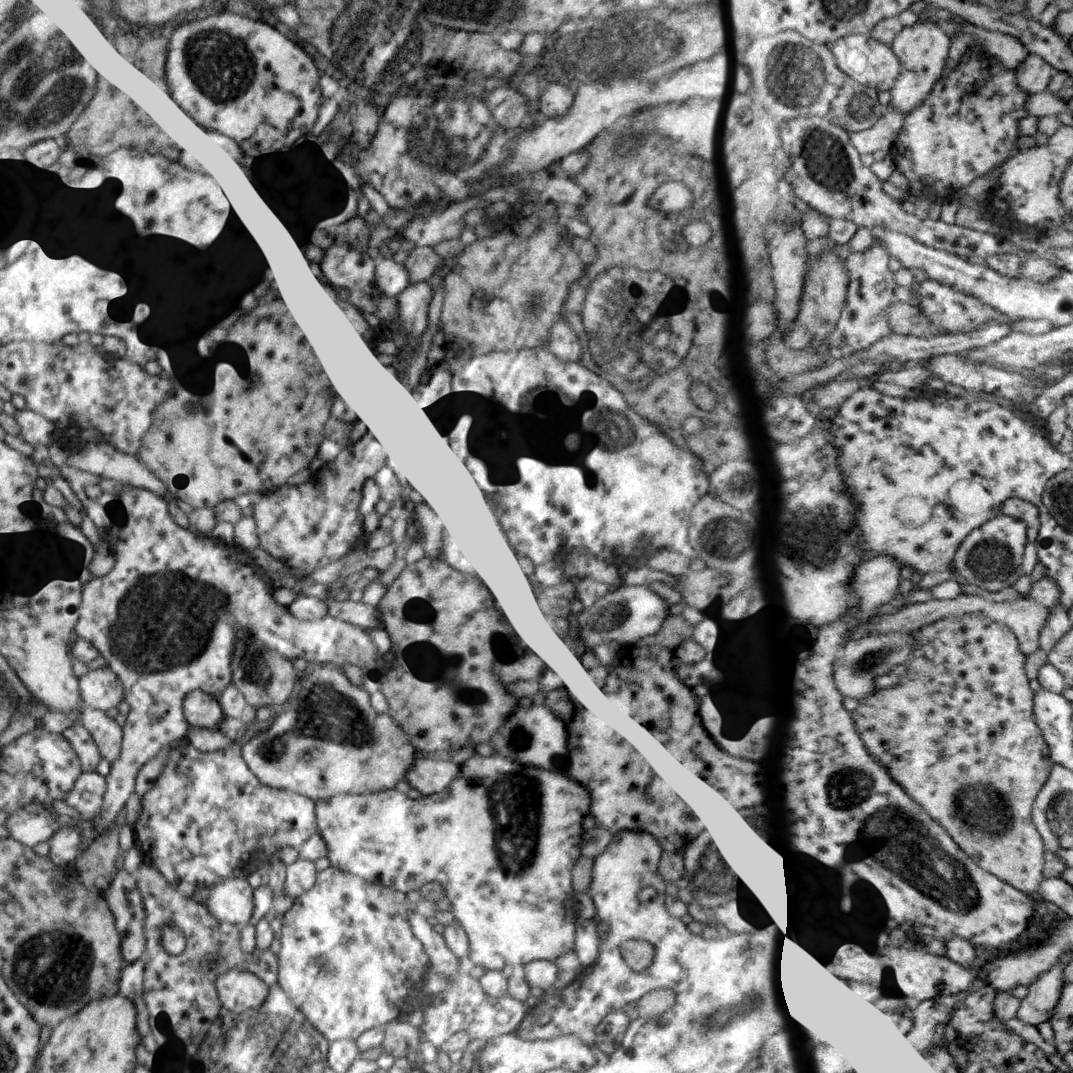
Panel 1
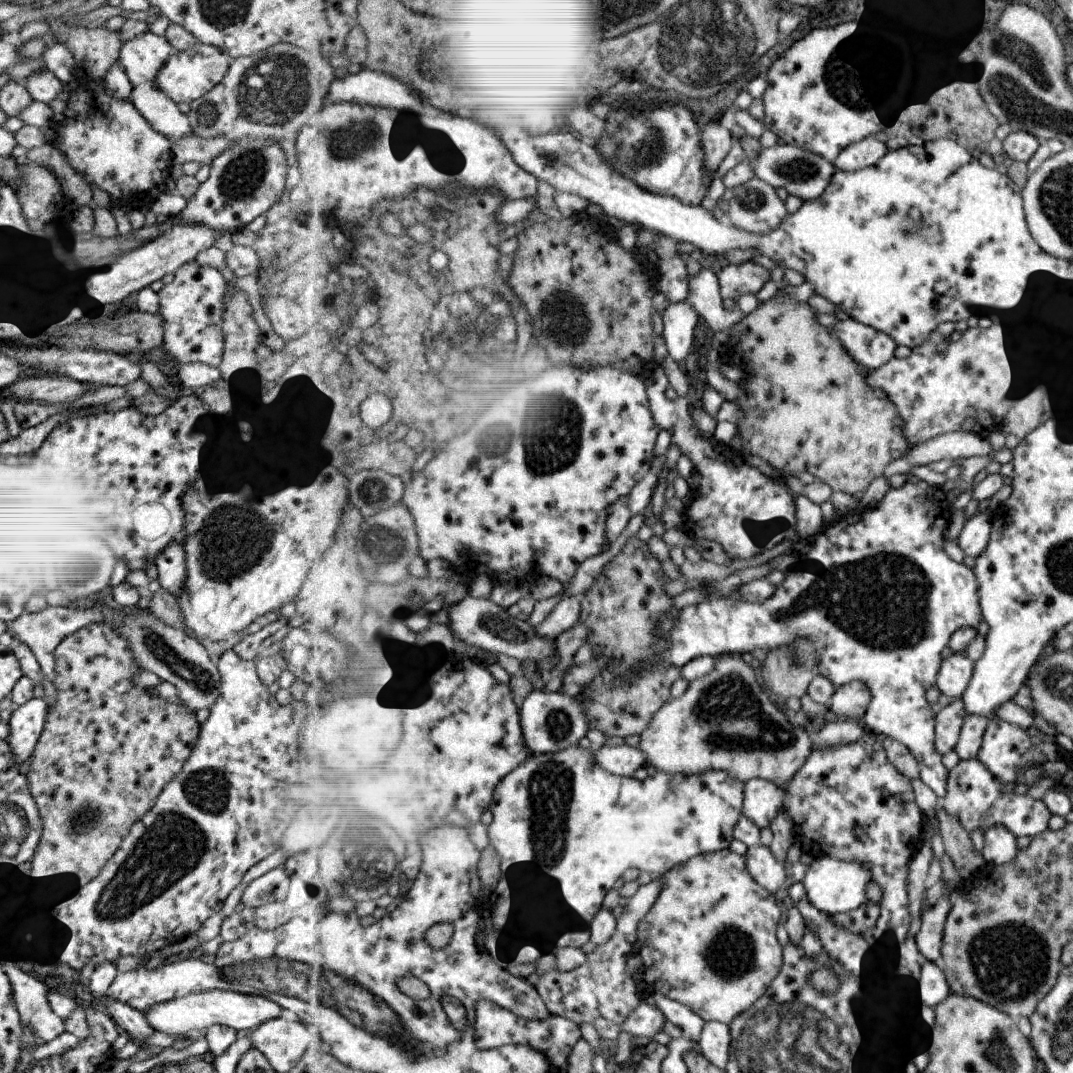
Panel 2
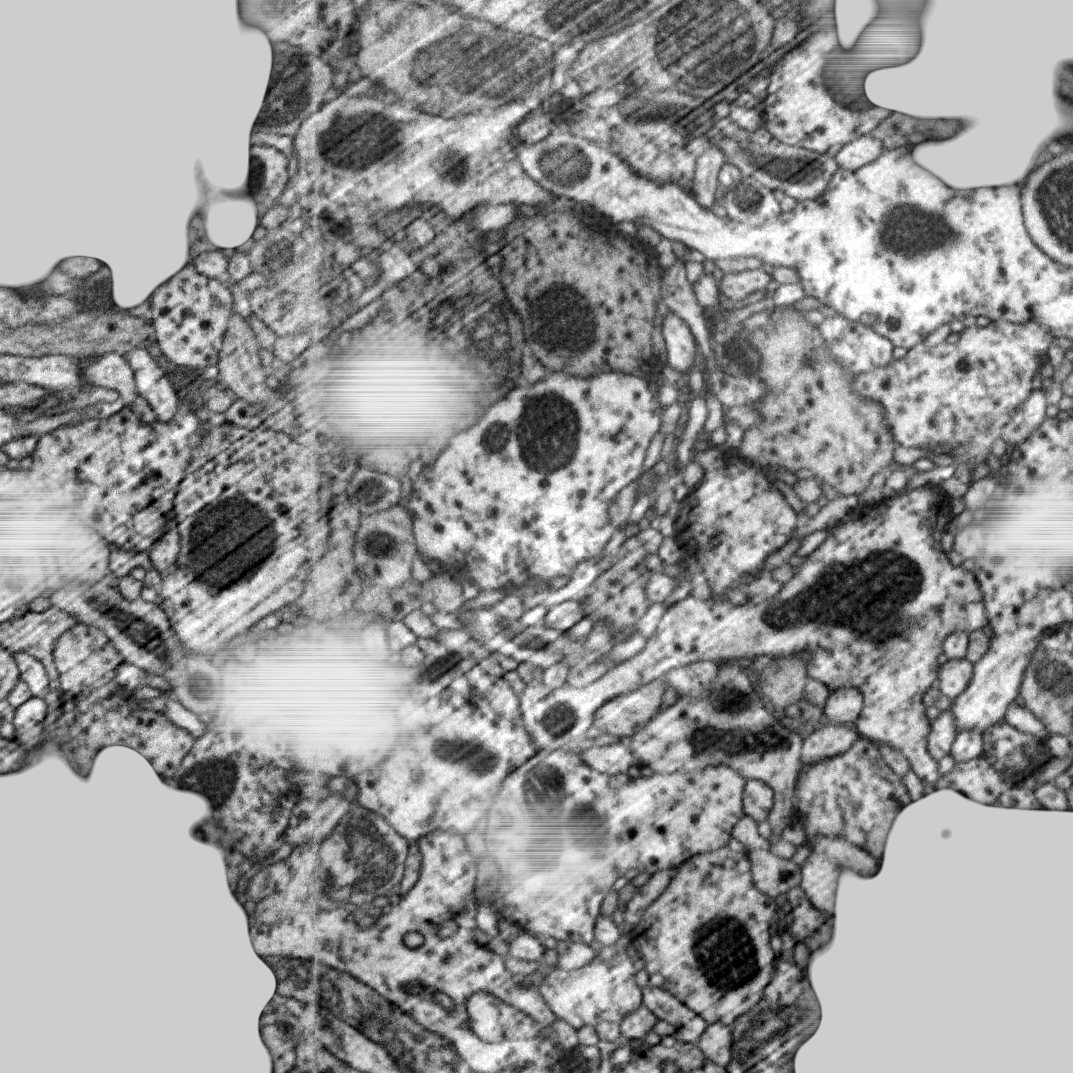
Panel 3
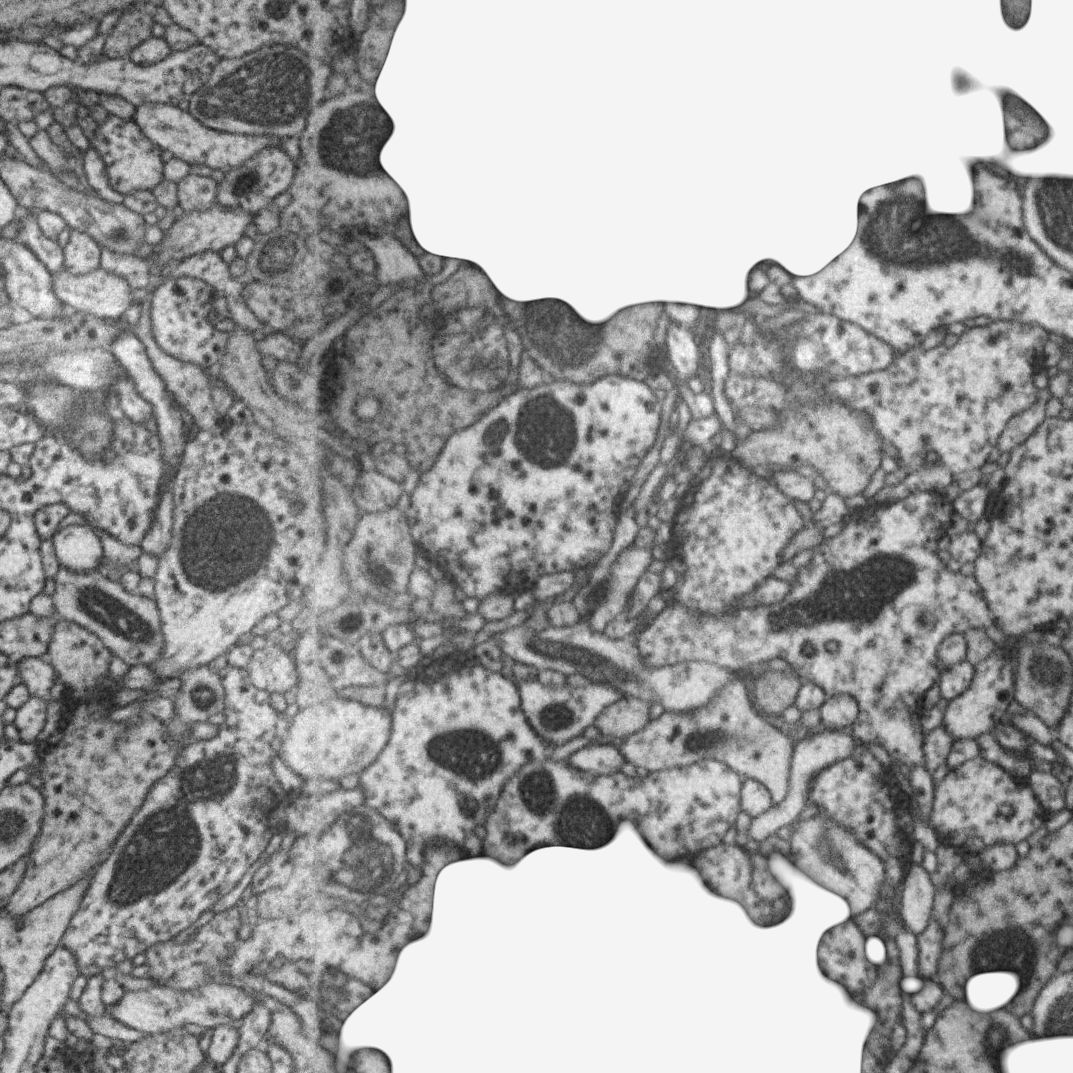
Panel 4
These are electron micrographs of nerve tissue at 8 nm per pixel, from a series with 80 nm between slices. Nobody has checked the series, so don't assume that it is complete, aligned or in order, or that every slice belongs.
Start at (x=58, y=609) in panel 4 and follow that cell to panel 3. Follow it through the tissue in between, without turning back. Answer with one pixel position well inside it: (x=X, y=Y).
(x=139, y=631)

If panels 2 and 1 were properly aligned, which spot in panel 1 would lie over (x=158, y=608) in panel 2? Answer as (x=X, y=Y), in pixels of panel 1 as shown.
(x=905, y=601)

